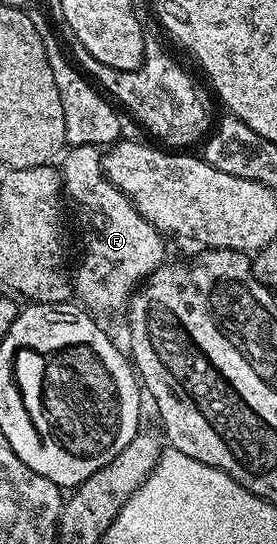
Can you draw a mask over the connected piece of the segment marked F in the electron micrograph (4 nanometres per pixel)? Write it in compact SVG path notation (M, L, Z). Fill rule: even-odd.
M96 146L68 148L62 161L63 192L75 208L79 233L83 236L83 254L79 257L79 266L73 269L74 296L80 297L84 301L82 304L96 314L126 310L135 290L154 269L164 264L164 234L137 211L135 204L112 181L107 180Z

